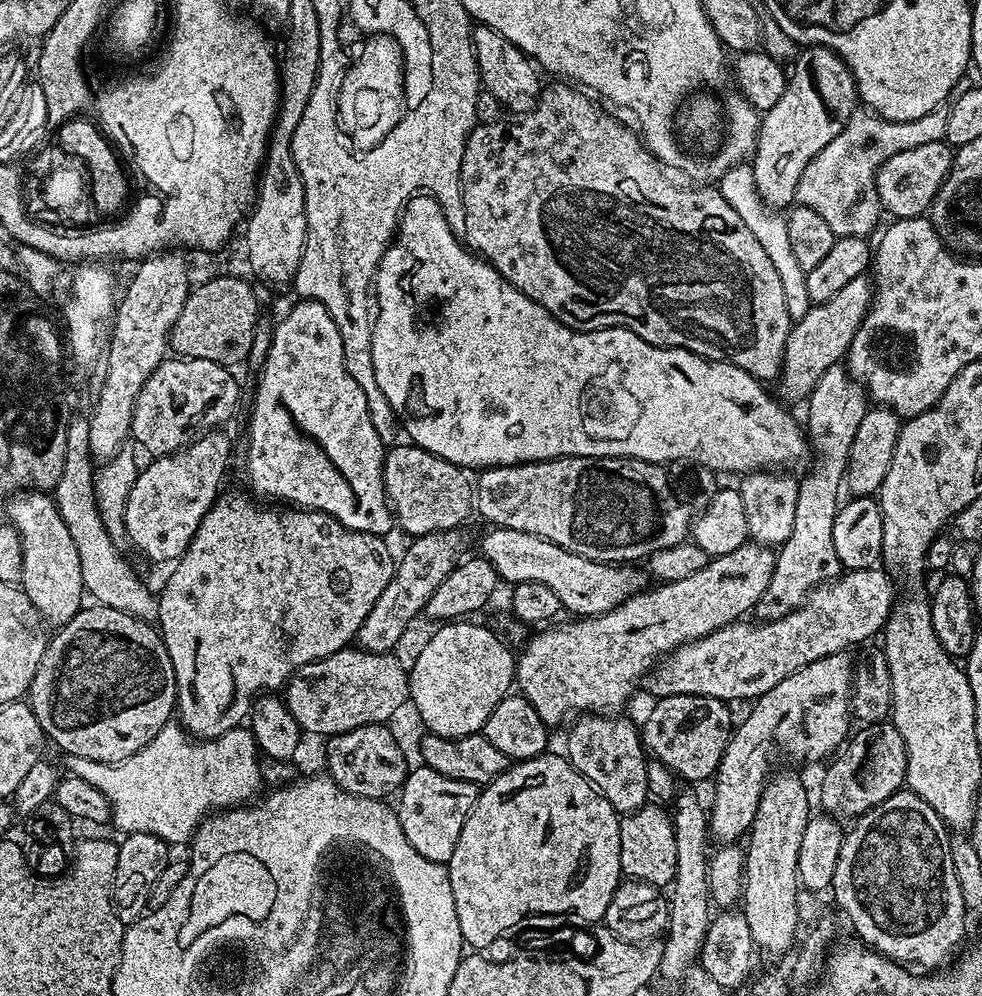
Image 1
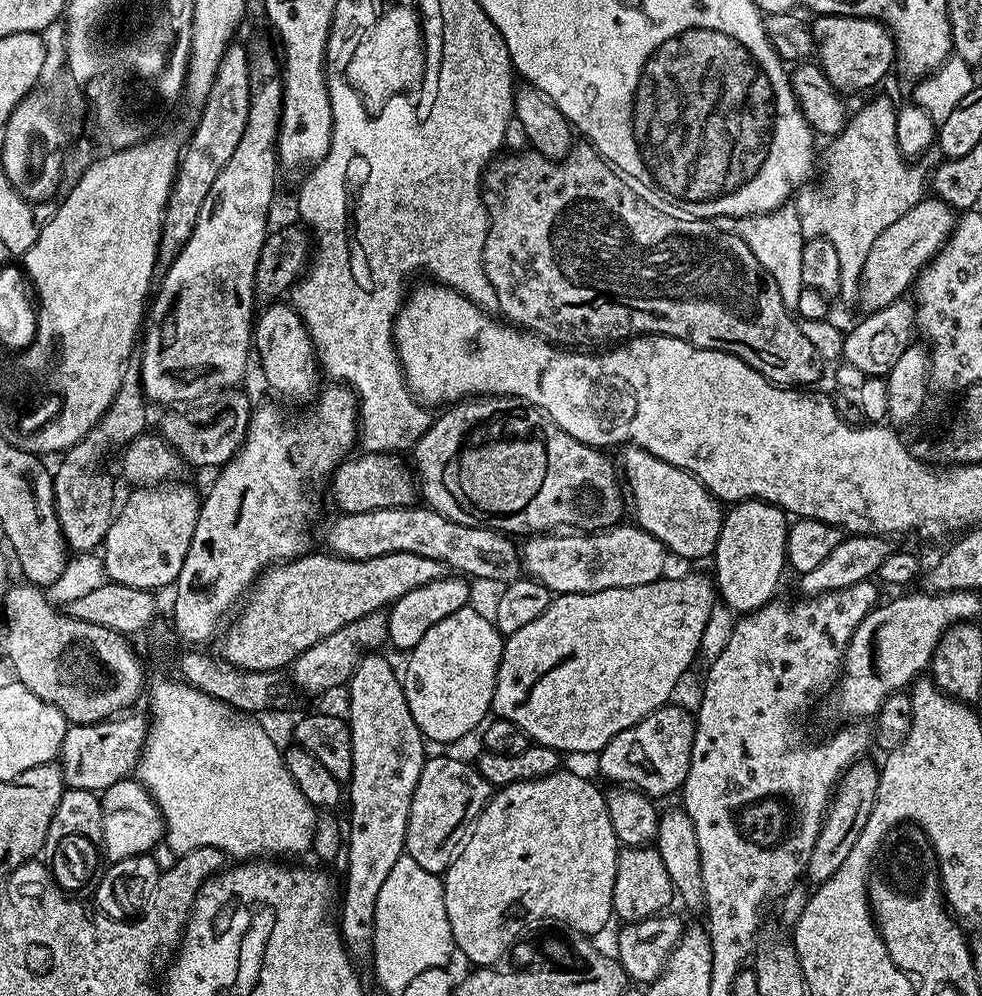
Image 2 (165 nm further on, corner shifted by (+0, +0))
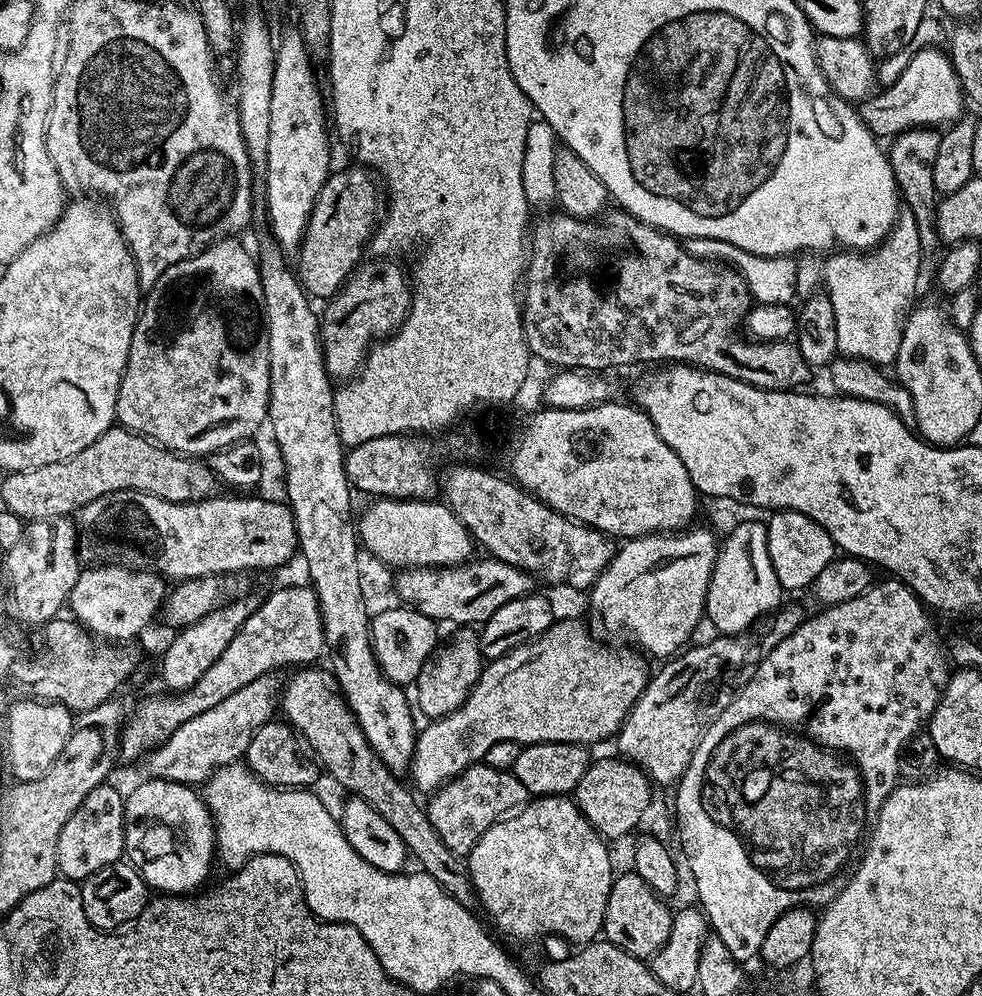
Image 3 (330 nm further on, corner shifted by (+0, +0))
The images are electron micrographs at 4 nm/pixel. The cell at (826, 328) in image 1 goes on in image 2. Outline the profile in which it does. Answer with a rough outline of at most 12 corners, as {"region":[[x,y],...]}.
{"region":[[930,196],[882,231],[862,270],[868,314],[901,299],[955,211]]}

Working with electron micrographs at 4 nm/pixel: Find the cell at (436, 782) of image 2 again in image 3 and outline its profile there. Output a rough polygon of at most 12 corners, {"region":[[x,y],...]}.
{"region":[[481,762],[431,793],[438,838],[467,857],[526,786]]}

